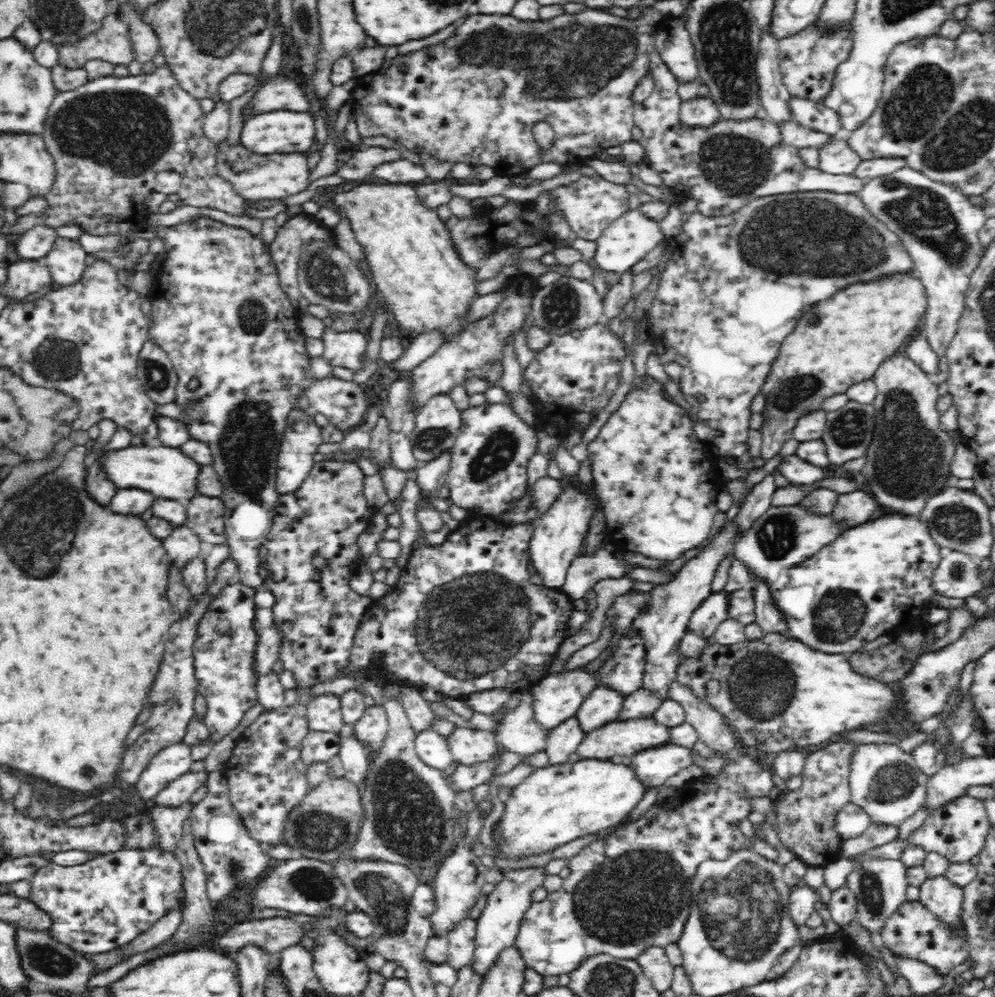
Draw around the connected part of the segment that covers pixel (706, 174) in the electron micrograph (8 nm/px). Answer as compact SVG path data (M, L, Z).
M658 49L650 56L649 76L653 81L652 93L641 104L635 105L633 117L635 126L642 131L640 145L664 184L678 194L688 194L689 198L695 199L702 215L732 213L752 196L808 191L854 194L864 188L866 179L859 176L832 174L819 166L808 166L796 147L781 140L776 123L758 118L740 122L719 120L710 127L694 127L680 132L679 84L661 59Z

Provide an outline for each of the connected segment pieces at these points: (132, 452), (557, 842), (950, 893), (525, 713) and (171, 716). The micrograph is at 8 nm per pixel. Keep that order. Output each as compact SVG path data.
M157 441L129 444L126 448L108 448L98 454L95 461L98 468L116 488L142 488L154 496L178 498L186 501L196 494L198 466L194 460L182 455L178 448Z
M581 759L577 762L566 761L565 763L558 763L554 765L547 766L546 768L542 767L536 769L528 778L525 778L519 785L515 786L515 789L511 792L511 797L505 801L505 811L501 817L501 825L499 829L501 830L502 836L506 839L506 846L500 847L501 851L508 854L508 857L513 857L519 859L521 857L530 855L532 852L544 853L552 851L555 848L569 843L575 839L581 838L582 836L588 836L588 834L596 834L600 830L606 828L611 828L617 823L621 822L623 819L640 804L640 800L644 798L646 794L646 785L643 783L643 780L639 779L638 773L632 770L630 765L622 764L619 759Z
M937 876L926 879L919 889L919 901L946 927L948 938L964 938L967 929L961 916L964 902L963 887Z
M533 689L521 693L519 706L504 716L495 738L511 754L529 757L545 750L551 732L536 718Z
M228 556L224 558L218 566L216 578L209 586L210 593L203 599L200 599L193 608L193 615L187 619L181 619L180 622L174 622L168 630L168 638L166 638L166 654L164 654L164 664L160 666L160 672L156 676L154 688L150 692L150 700L152 704L156 704L156 708L152 708L152 718L148 719L148 726L144 726L144 732L138 736L137 740L126 750L122 768L117 772L117 778L122 786L136 785L140 780L141 774L151 763L151 758L162 748L168 744L174 744L183 740L186 734L186 726L192 714L194 714L194 696L197 692L197 683L194 680L194 663L192 656L192 644L194 644L194 636L196 636L196 626L202 617L204 608L208 604L208 600L214 593L218 593L222 588L231 585L233 581L240 576L240 567L236 563L236 558Z

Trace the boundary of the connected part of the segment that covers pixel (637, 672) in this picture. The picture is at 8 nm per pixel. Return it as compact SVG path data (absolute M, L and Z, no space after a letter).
M638 635L628 636L623 639L617 637L615 640L620 641L618 648L609 658L610 666L608 670L605 671L602 668L604 674L599 679L602 680L602 684L615 688L616 691L620 691L624 695L630 695L643 686L647 648L643 639Z

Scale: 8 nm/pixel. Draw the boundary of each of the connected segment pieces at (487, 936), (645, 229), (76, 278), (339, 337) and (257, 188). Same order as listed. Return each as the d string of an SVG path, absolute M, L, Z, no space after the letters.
M543 868L516 869L508 871L498 883L494 884L494 890L488 895L484 909L475 920L475 948L469 966L472 973L476 973L480 979L483 980L487 976L488 971L495 965L500 952L514 947L513 942L518 932L518 926L520 926L520 918L531 902L530 894L541 886L540 882L544 876Z
M639 209L628 210L623 216L610 222L596 238L595 262L605 271L624 272L642 260L662 240L663 235L659 222L647 218Z
M58 237L52 250L46 256L51 280L60 287L71 287L73 284L80 283L88 267L85 263L88 255L76 239Z
M328 329L322 336L322 357L332 367L347 368L355 373L366 366L366 336L356 330L336 332Z
M226 142L219 147L217 167L219 173L231 180L233 187L245 197L248 203L258 203L265 197L278 199L296 194L310 186L308 153L290 152L275 155L256 155L242 146L230 147Z

